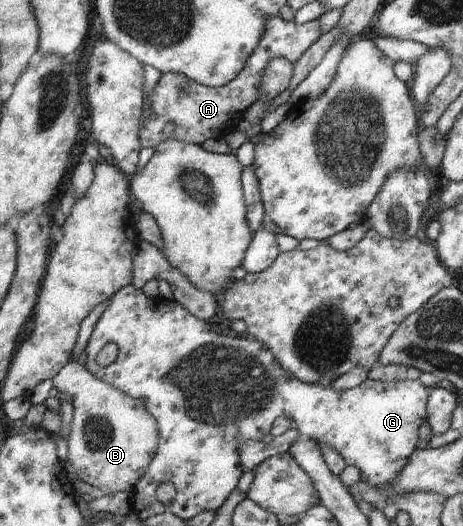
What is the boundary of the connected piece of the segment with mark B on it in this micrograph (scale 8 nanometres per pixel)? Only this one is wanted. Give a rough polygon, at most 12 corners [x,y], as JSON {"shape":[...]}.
{"shape":[[77,360],[54,378],[68,461],[102,495],[132,491],[158,446],[144,405]]}

